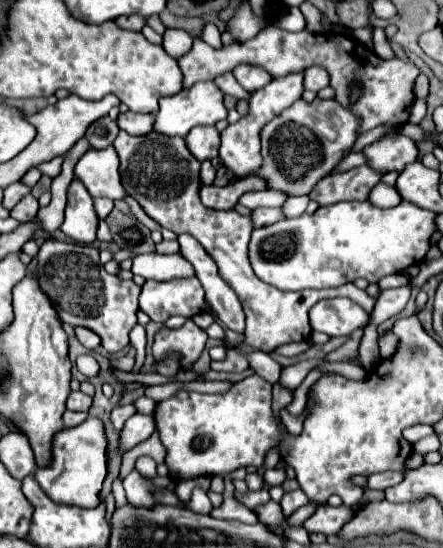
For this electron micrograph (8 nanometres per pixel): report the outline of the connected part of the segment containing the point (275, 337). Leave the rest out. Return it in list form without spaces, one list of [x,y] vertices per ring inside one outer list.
[[[119,132],[119,136],[113,142],[113,148],[117,150],[117,156],[121,160],[121,180],[131,198],[135,198],[147,216],[151,216],[157,224],[163,228],[173,230],[175,234],[191,234],[195,236],[201,246],[207,250],[207,254],[215,260],[219,268],[219,276],[235,290],[235,294],[241,300],[241,306],[247,316],[247,328],[245,328],[245,342],[239,350],[229,350],[225,362],[211,362],[211,370],[217,372],[243,372],[248,369],[248,360],[245,360],[245,352],[249,348],[257,348],[263,352],[273,352],[275,348],[289,344],[289,342],[301,342],[307,340],[311,334],[307,312],[313,304],[317,304],[323,298],[335,298],[345,296],[359,304],[363,310],[371,312],[375,300],[367,296],[365,290],[359,290],[355,284],[343,284],[339,288],[327,288],[327,290],[299,290],[299,292],[283,292],[253,272],[247,256],[247,242],[251,236],[251,218],[237,214],[235,210],[213,210],[205,208],[199,190],[199,162],[191,156],[191,152],[185,146],[183,138],[169,138],[157,132],[149,132],[145,136],[129,136],[127,132]]]

